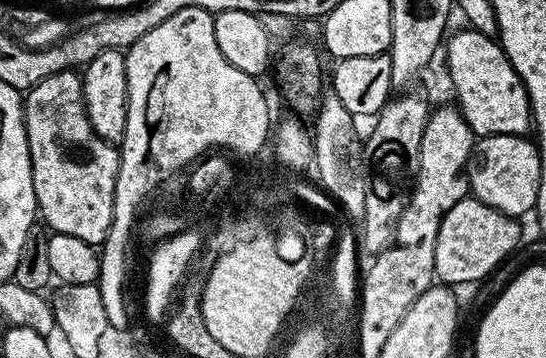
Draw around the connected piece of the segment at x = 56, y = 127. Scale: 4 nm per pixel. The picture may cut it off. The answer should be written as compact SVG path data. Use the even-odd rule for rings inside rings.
M73 70L44 77L40 85L25 92L22 116L28 133L32 185L36 189L41 222L43 219L51 232L102 244L114 220L112 209L120 151L92 129L82 96L81 74Z

